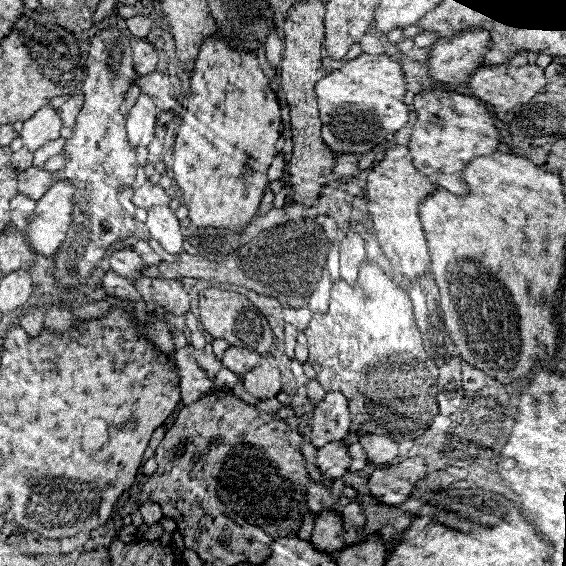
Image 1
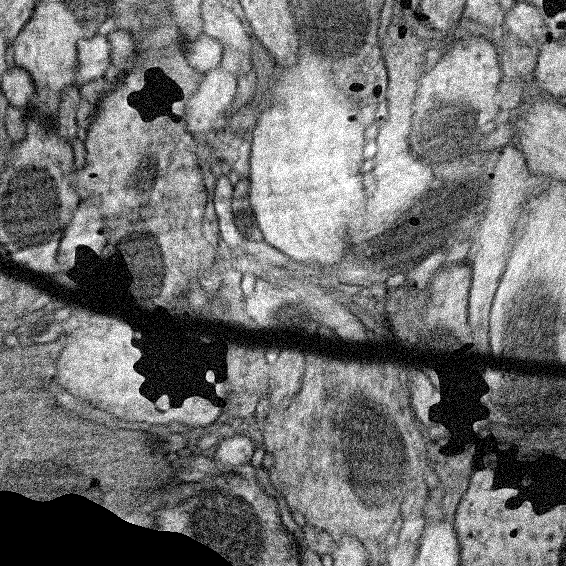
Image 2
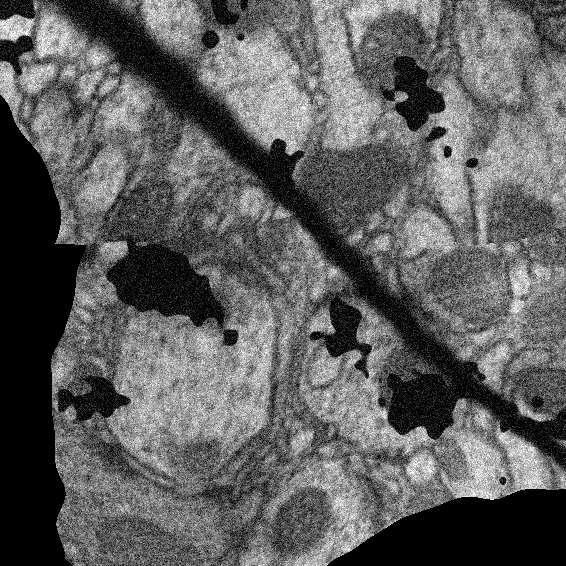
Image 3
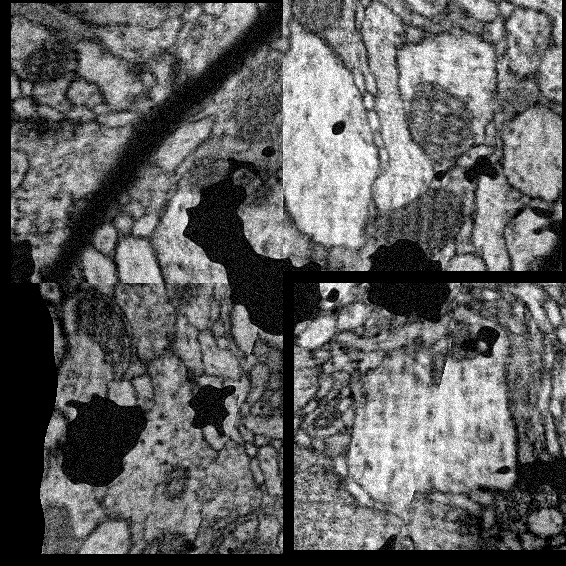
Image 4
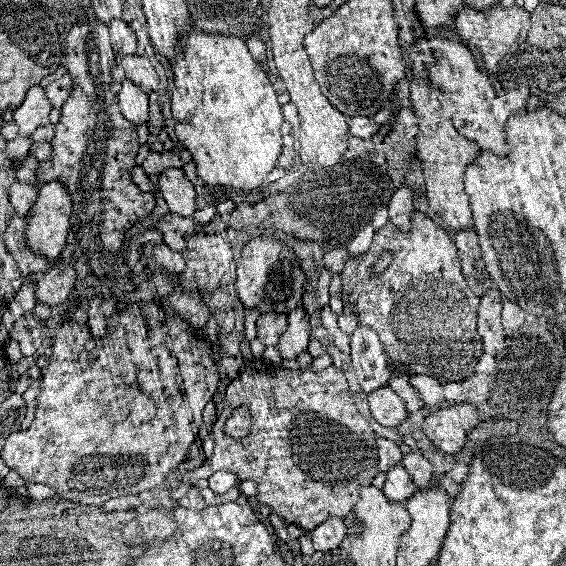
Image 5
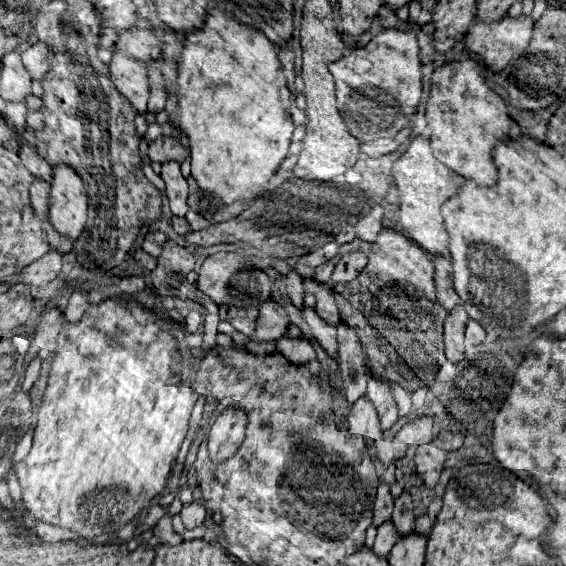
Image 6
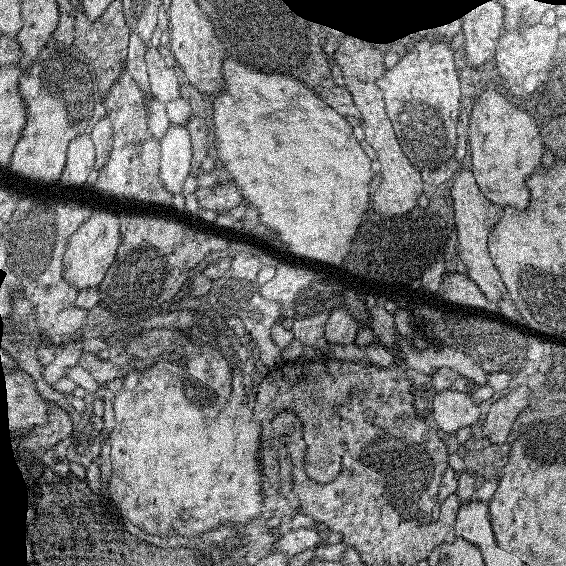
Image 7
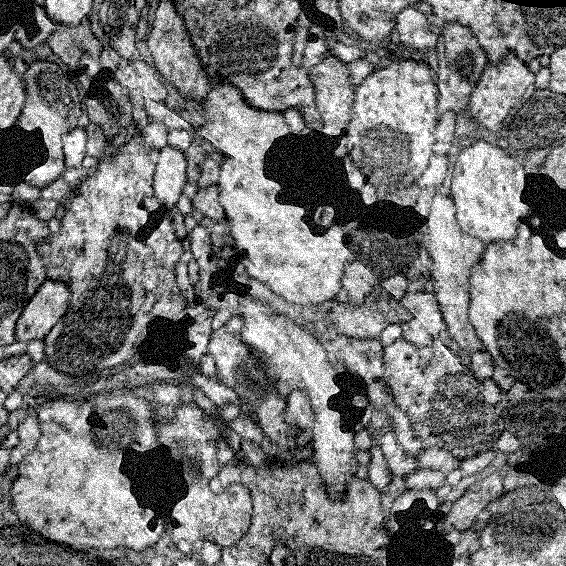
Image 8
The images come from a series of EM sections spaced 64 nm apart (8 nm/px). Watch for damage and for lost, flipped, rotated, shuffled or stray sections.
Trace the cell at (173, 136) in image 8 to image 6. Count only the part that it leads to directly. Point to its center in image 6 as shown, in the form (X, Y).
(139, 44)

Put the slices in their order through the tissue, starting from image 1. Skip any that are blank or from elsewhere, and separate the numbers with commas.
1, 5, 6, 3, 7, 4, 2, 8

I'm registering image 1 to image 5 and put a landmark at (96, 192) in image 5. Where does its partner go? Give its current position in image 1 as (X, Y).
(90, 211)

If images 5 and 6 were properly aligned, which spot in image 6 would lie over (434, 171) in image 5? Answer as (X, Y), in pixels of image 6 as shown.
(407, 191)

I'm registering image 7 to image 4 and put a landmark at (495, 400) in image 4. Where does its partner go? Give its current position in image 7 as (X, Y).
(237, 452)

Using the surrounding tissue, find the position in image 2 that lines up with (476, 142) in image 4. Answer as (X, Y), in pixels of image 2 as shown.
(485, 130)

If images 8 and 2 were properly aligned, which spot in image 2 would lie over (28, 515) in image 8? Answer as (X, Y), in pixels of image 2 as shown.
(79, 382)

